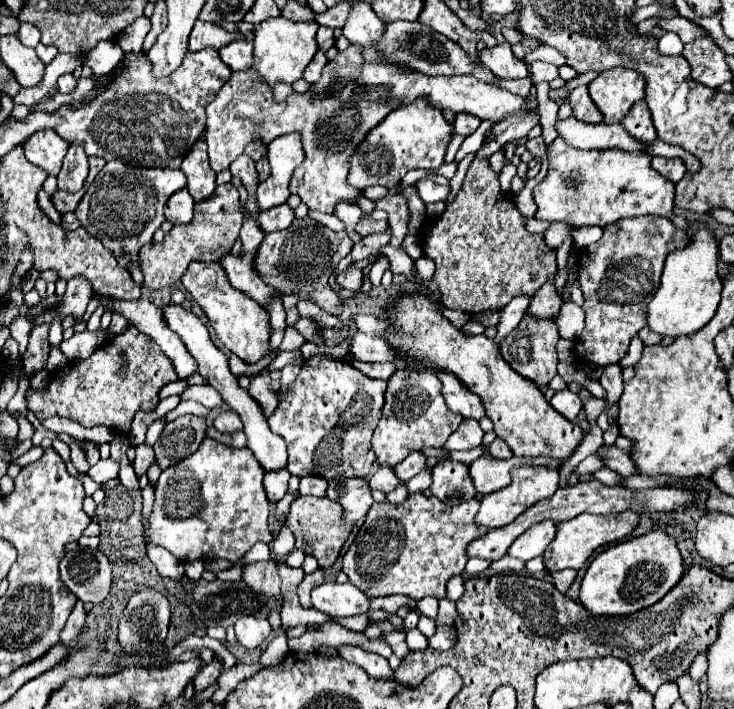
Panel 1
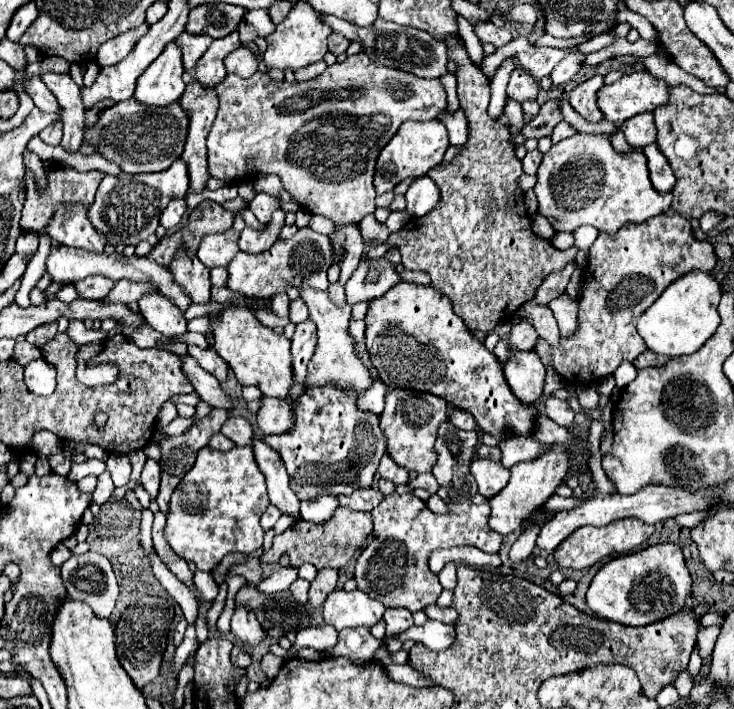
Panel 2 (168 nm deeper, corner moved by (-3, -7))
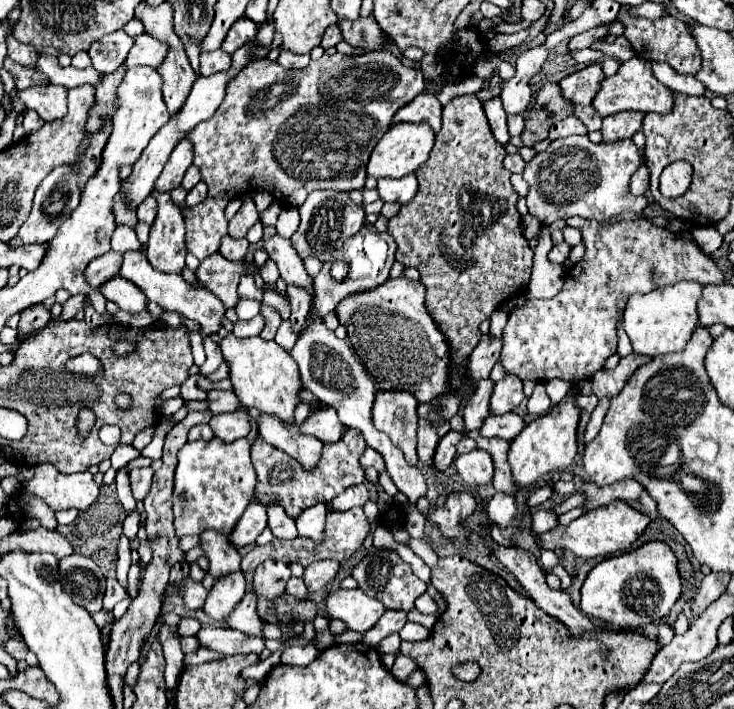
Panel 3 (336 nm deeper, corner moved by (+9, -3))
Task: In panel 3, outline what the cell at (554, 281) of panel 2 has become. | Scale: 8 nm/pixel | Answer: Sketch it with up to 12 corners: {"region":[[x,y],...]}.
{"region":[[560,242],[548,252],[548,260],[562,264],[572,246]]}

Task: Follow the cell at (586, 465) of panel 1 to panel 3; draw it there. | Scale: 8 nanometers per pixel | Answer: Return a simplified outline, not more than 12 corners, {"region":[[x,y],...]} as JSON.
{"region":[[548,486],[534,488],[528,496],[530,506],[546,502],[552,496]]}

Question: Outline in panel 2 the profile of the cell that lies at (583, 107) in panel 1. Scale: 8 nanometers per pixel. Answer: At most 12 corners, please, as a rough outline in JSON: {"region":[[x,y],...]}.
{"region":[[594,76],[568,94],[570,106],[588,122],[604,116],[596,92],[604,84]]}

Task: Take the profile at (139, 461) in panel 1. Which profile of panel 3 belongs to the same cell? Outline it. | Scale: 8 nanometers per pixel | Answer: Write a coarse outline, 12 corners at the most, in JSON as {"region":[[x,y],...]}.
{"region":[[132,468],[132,496],[144,500],[150,490],[154,470]]}

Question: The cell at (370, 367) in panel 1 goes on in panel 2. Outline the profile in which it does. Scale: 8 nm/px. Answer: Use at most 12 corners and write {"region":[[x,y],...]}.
{"region":[[372,378],[372,388],[358,396],[358,408],[384,410],[386,386]]}

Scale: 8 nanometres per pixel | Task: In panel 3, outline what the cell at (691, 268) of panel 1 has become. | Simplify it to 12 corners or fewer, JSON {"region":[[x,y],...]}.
{"region":[[698,282],[632,296],[634,352],[680,352],[698,324]]}

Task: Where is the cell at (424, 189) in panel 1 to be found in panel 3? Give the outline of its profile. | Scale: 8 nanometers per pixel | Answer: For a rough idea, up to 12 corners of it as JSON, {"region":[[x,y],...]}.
{"region":[[414,174],[380,178],[384,202],[406,204],[418,192]]}

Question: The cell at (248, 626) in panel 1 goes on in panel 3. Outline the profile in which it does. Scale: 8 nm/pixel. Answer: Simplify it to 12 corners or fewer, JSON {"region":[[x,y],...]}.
{"region":[[242,572],[216,578],[204,612],[226,618],[246,592]]}

